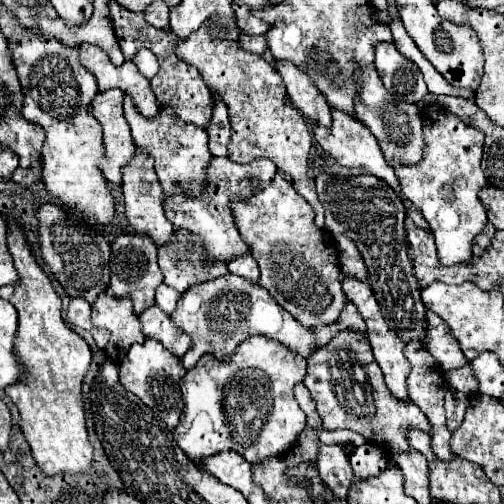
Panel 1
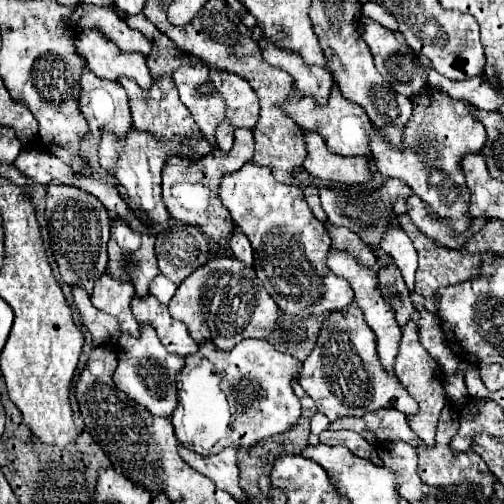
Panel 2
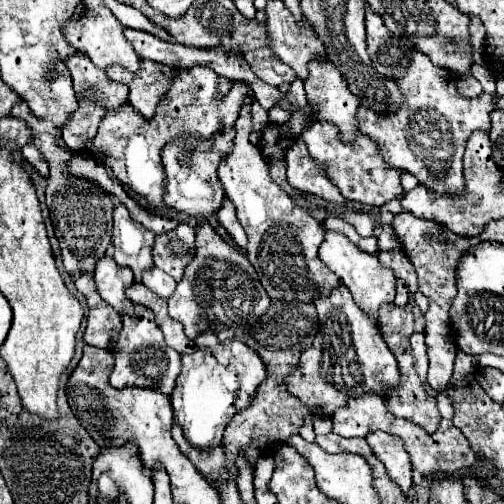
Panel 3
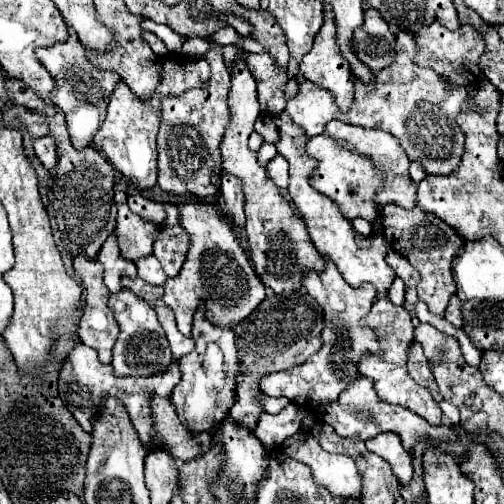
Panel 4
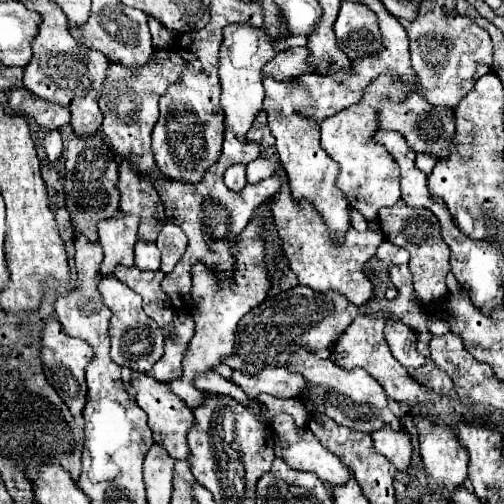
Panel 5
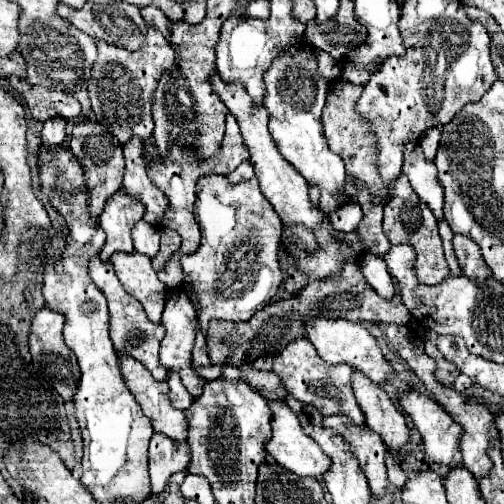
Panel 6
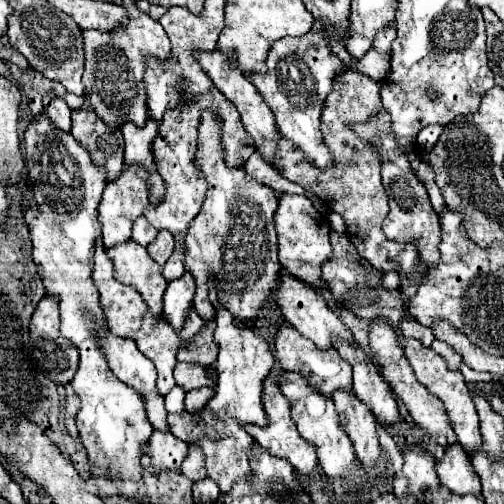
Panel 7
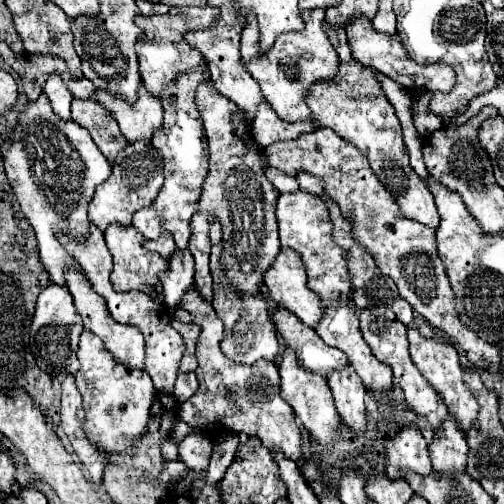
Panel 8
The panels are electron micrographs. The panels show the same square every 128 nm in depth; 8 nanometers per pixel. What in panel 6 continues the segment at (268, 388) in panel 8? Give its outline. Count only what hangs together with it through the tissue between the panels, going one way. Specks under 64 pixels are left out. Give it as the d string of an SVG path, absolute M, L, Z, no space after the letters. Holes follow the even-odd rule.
M270 400L270 408L272 408L272 438L266 444L268 454L286 470L298 474L298 476L314 476L314 478L322 478L328 472L330 466L330 458L324 456L322 448L316 444L314 438L310 438L308 434L304 434L296 414L286 406L286 402L282 400Z

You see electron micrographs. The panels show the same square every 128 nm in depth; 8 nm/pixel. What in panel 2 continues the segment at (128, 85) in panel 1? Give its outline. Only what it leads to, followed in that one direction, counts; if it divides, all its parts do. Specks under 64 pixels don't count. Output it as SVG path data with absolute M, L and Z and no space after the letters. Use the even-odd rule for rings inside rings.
M84 32L74 38L76 52L86 58L88 68L98 76L118 82L120 76L132 78L144 92L152 86L152 76L146 66L146 58L140 52L120 52L116 44L104 40L98 32Z

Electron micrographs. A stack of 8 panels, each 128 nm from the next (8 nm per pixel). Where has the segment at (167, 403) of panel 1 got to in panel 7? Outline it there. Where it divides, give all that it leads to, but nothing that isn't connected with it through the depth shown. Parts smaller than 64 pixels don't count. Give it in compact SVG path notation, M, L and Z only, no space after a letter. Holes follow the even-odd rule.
M102 240L96 242L96 252L94 252L94 272L92 272L92 282L96 284L98 292L100 292L100 302L106 310L106 318L108 318L108 330L114 336L122 336L122 338L130 338L136 342L138 350L150 358L158 370L158 382L156 388L162 396L166 396L174 382L172 370L176 366L176 354L180 348L180 336L176 332L172 332L172 326L162 318L162 316L152 316L144 304L144 300L140 298L140 294L134 288L128 288L120 282L114 280L112 276L112 260L106 256L106 250L102 248Z

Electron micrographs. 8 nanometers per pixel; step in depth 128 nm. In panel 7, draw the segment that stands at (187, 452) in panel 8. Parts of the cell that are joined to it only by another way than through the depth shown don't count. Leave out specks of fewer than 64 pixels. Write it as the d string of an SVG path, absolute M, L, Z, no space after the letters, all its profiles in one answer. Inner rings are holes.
M190 446L190 452L182 464L182 472L192 480L192 482L198 482L198 480L204 480L206 478L206 472L204 472L204 456L200 456L200 450L198 448L192 448Z

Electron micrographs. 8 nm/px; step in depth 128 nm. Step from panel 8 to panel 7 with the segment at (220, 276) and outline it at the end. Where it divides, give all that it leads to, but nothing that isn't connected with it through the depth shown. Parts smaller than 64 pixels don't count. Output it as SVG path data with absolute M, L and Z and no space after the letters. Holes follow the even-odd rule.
M214 292L210 294L210 300L214 302L216 308L214 340L220 344L220 354L216 360L216 372L218 372L216 394L198 414L188 414L188 412L168 414L168 424L170 432L176 438L202 448L208 478L212 478L220 486L220 494L228 494L228 490L232 490L232 484L236 480L252 480L248 452L252 450L254 438L244 430L244 426L246 424L268 426L268 416L264 412L260 396L262 396L262 380L270 372L274 356L270 344L262 338L254 322L232 318L232 314L226 308L220 308L220 304L216 304Z

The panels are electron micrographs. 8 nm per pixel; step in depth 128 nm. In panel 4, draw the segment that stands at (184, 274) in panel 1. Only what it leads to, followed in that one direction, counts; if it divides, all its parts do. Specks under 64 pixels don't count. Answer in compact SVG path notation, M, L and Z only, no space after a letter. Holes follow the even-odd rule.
M166 226L160 230L154 242L154 256L158 258L158 262L162 264L164 272L170 278L174 278L180 272L186 260L188 246L190 246L190 238L182 226Z

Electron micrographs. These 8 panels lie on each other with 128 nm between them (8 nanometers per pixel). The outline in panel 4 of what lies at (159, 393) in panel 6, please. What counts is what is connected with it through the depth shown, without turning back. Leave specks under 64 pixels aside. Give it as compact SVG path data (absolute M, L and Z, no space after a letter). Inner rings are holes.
M154 400L152 408L154 408L152 418L154 418L156 430L160 430L160 436L164 436L174 458L188 462L210 450L212 436L208 432L200 432L200 434L188 432L180 424L170 400Z

